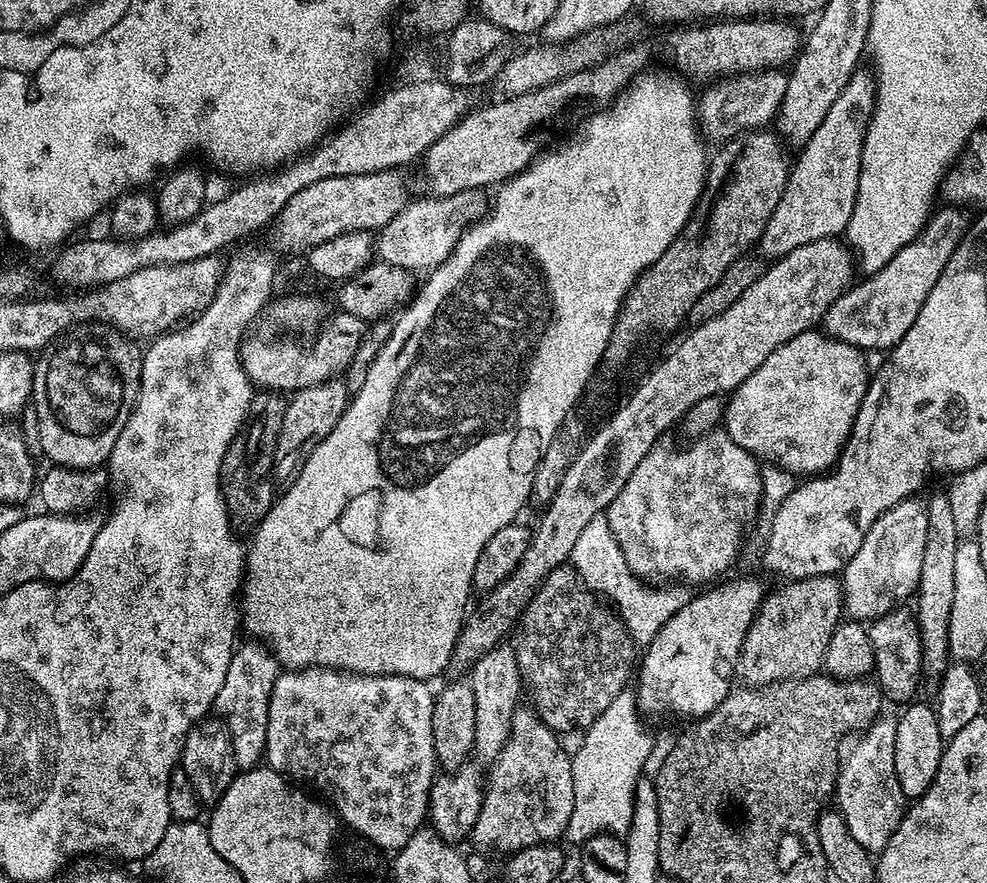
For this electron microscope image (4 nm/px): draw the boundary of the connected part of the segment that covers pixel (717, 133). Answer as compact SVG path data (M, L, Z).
M769 69L766 72L741 73L711 83L697 103L701 135L710 142L724 142L767 127L778 114L787 82L788 77L783 71Z

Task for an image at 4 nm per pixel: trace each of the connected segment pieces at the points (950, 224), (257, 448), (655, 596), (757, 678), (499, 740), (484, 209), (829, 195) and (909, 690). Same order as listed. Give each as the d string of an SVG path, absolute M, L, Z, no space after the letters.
M944 206L942 210L937 209L914 242L904 246L882 270L863 277L862 282L857 281L845 289L843 295L831 304L830 310L824 315L823 331L832 339L844 341L861 350L882 350L884 352L896 345L914 324L914 318L918 316L918 312L925 305L930 290L937 284L942 270L949 264L954 250L969 229L970 220L967 220L961 212L963 211L956 206Z
M260 390L255 393L248 407L244 425L230 442L220 467L220 492L228 506L228 518L233 529L255 530L272 509L274 485L272 463L278 442L278 430L282 430L285 397L275 390Z
M605 513L595 515L590 520L589 525L582 532L581 538L571 550L569 563L579 573L581 583L590 592L612 600L610 601L611 605L617 610L624 627L629 631L634 644L638 646L647 646L656 636L658 630L690 598L689 589L683 585L656 586L660 588L652 589L652 586L647 586L638 579L633 569L626 565L621 547L618 546L617 540L610 530L609 520Z
M836 576L789 580L781 585L765 595L740 648L738 672L744 675L743 683L753 688L817 675L824 667L830 634L842 620L844 589Z
M500 646L482 654L482 658L478 658L478 662L470 669L470 683L474 690L474 722L476 723L474 752L485 762L491 762L506 746L506 738L510 734L510 722L514 718L514 710L521 701L519 698L520 692L522 696L522 681L515 651L510 646Z
M478 188L459 192L453 196L441 196L439 198L427 198L428 200L413 199L403 210L398 213L386 227L378 232L378 256L381 261L390 266L402 266L413 274L419 273L419 268L431 270L437 268L442 261L454 250L454 246L460 240L462 233L472 227L478 220L483 220L490 208L483 191Z
M856 78L852 84L847 84L837 100L828 110L823 122L814 131L808 144L799 149L800 157L795 157L791 165L786 190L774 206L774 214L770 214L770 222L766 222L766 230L758 245L758 252L768 258L779 258L798 250L798 246L806 246L810 242L836 238L847 229L850 214L854 214L854 202L860 189L860 163L862 162L862 146L866 138L869 119L872 90L866 78Z
M904 606L893 607L891 612L882 614L877 620L867 625L870 646L874 650L875 683L880 685L880 691L885 701L892 700L899 706L904 706L913 699L916 692L916 679L922 676L922 661L920 659L920 627L916 625L916 617Z

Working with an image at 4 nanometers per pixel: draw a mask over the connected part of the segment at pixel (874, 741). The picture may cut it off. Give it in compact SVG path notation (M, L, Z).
M877 718L869 728L853 739L856 741L852 749L840 760L834 793L838 811L844 816L850 834L871 854L879 854L887 846L906 811L906 797L894 774L896 722L892 718L884 719Z

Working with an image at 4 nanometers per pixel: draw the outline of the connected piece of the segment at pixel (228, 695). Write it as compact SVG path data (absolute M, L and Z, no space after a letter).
M263 642L241 643L230 658L230 670L226 670L226 682L218 690L214 705L232 735L232 757L240 770L257 767L264 760L266 730L268 729L268 699L274 690L276 677L282 668L277 664L271 648Z

